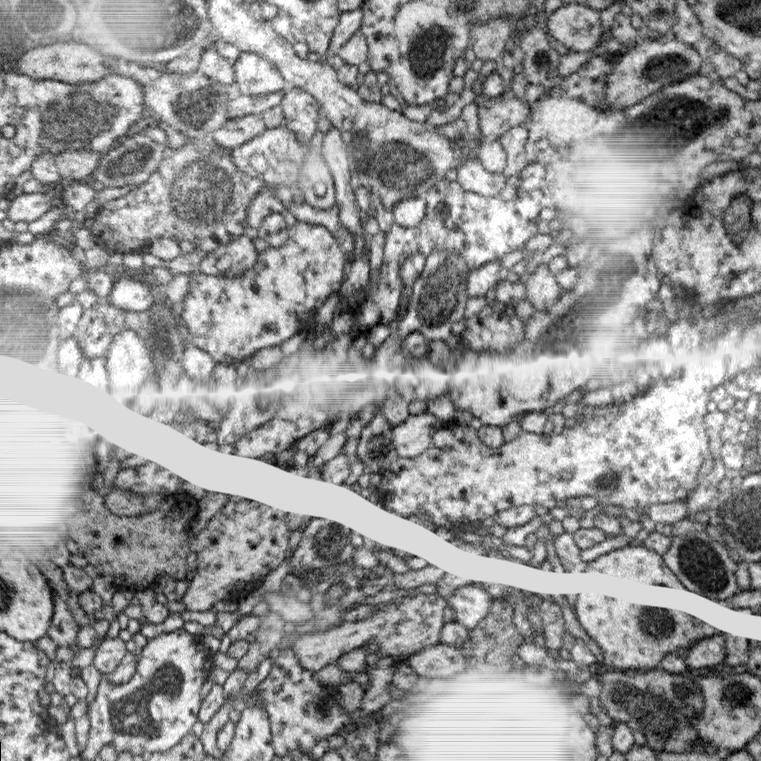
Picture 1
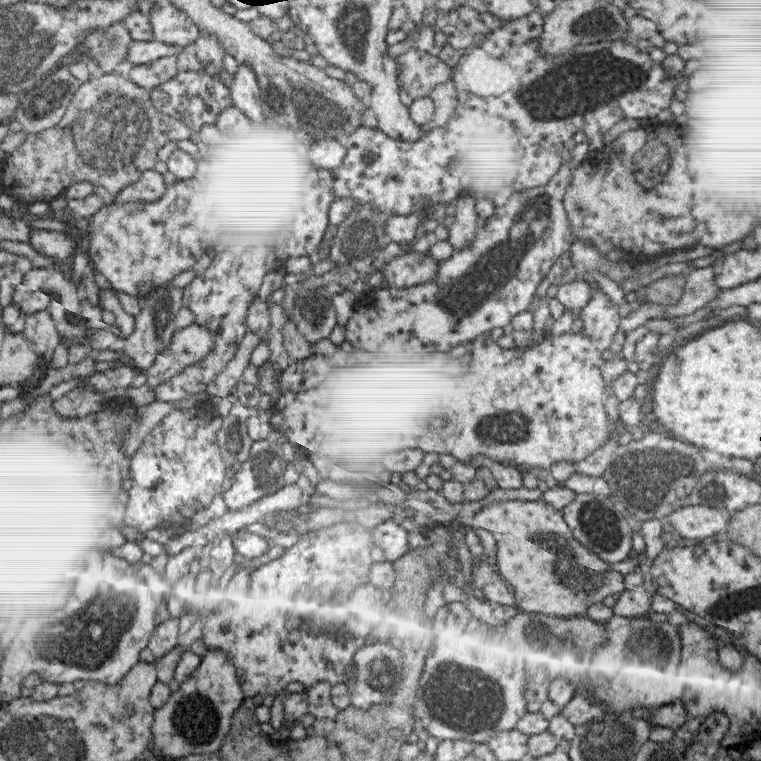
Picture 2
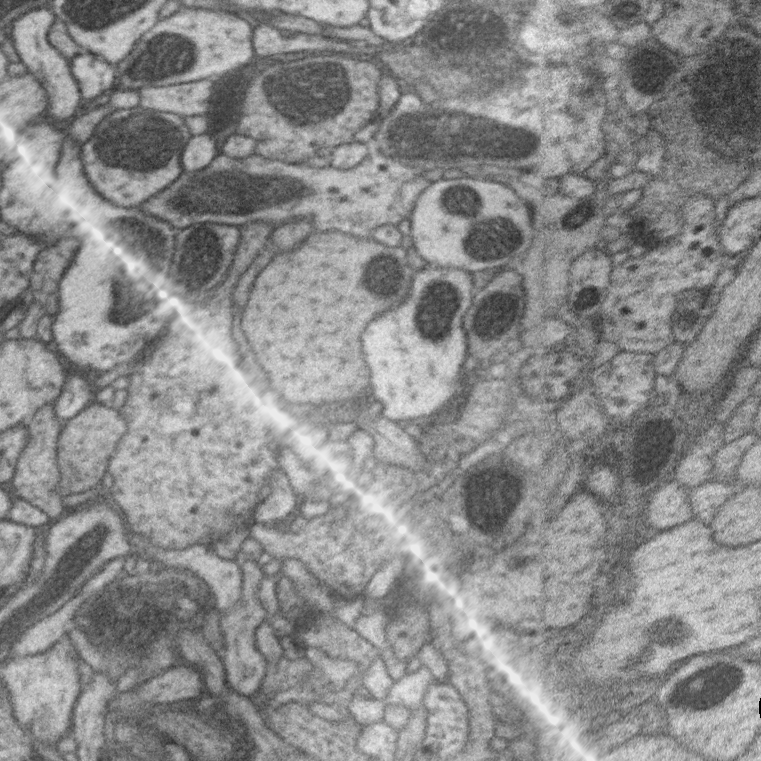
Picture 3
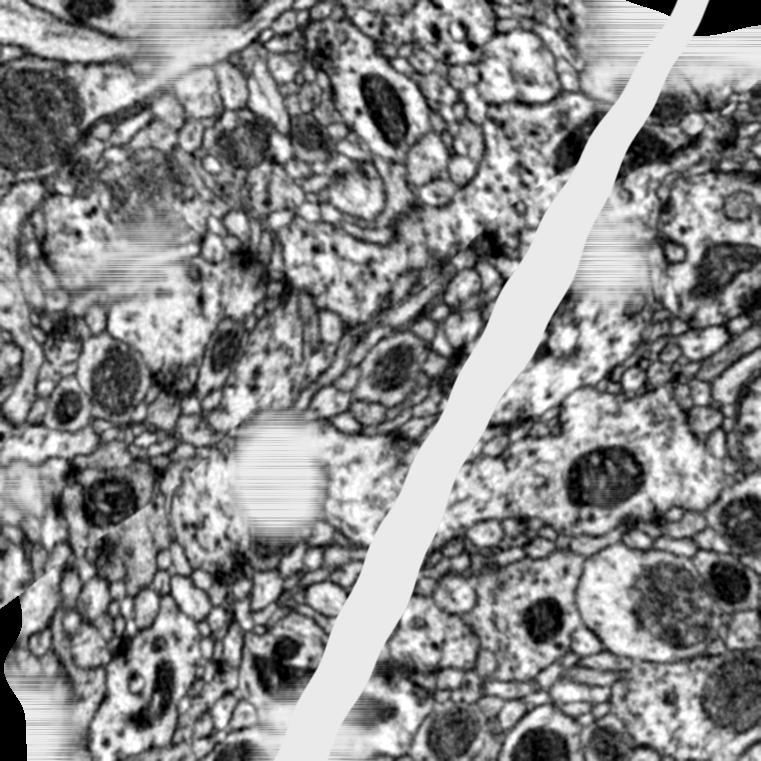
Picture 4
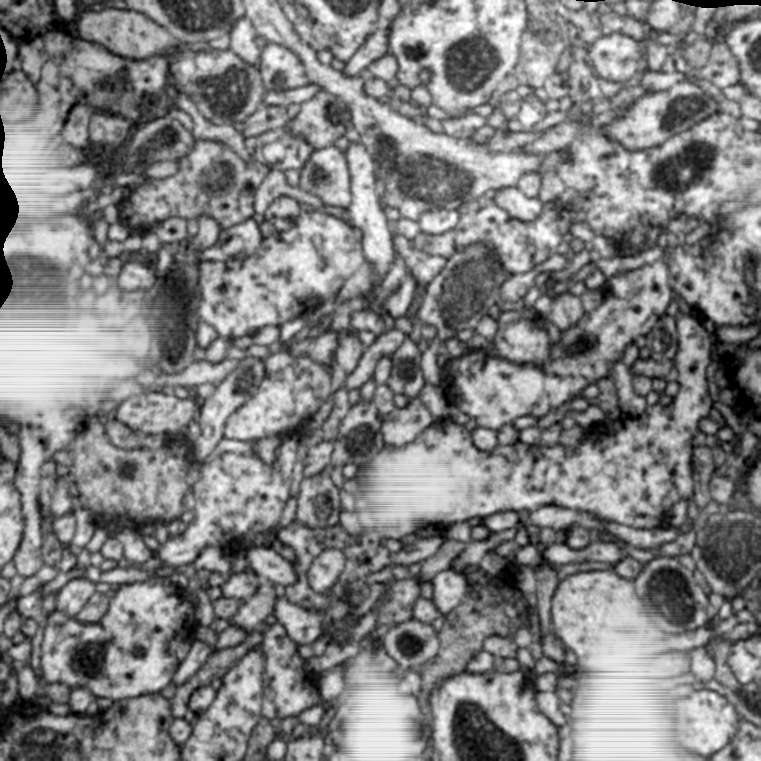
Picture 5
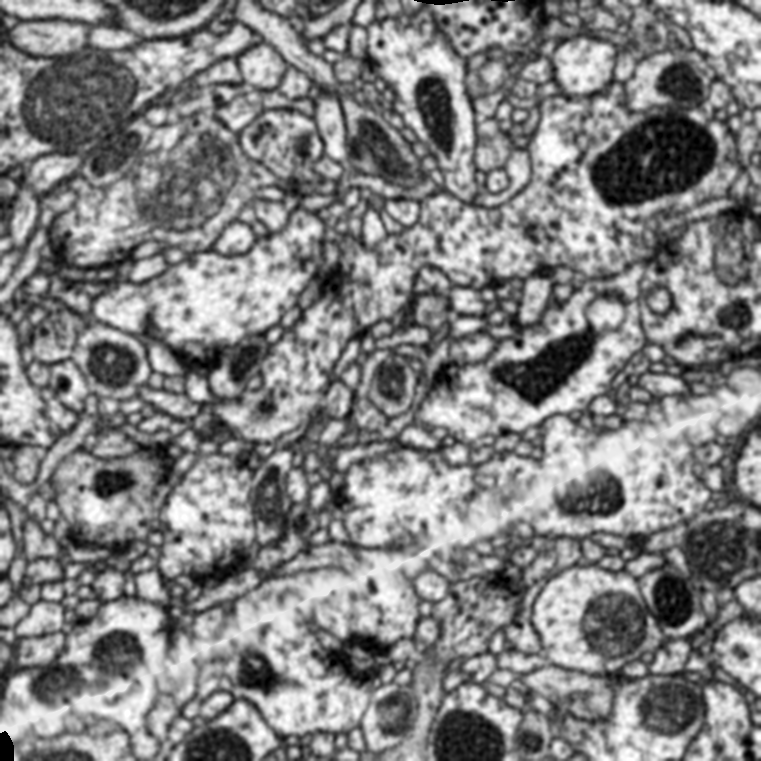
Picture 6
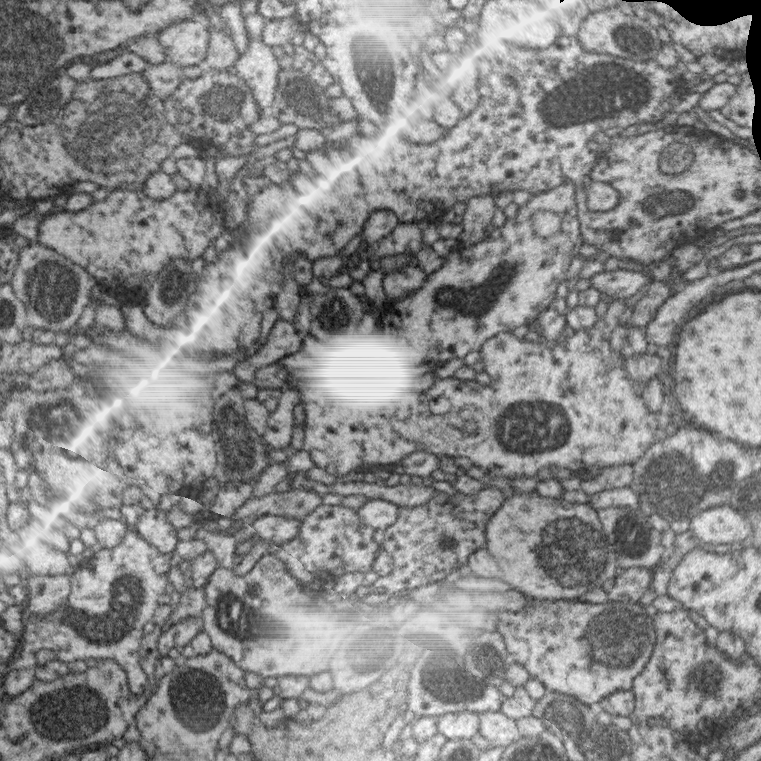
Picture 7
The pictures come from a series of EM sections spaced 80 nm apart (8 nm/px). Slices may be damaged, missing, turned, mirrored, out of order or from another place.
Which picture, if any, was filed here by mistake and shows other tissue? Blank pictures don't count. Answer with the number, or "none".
3

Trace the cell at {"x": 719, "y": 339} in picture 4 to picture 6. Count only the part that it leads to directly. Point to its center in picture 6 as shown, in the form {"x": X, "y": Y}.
{"x": 659, "y": 384}

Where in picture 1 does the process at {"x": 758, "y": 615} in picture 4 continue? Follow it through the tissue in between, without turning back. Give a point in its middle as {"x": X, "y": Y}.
{"x": 707, "y": 655}

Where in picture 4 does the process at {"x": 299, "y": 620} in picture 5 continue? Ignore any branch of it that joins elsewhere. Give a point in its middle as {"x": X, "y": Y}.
{"x": 427, "y": 639}

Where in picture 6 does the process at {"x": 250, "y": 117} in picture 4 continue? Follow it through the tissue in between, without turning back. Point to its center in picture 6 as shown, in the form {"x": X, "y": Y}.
{"x": 288, "y": 142}

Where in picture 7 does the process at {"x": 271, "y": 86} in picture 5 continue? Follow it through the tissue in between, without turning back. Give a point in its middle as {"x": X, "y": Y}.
{"x": 186, "y": 43}

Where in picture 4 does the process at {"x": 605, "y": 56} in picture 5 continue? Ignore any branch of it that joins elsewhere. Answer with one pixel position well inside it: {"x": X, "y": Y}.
{"x": 519, "y": 68}

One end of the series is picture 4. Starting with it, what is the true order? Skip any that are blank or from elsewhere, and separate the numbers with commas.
4, 7, 6, 2, 1, 5

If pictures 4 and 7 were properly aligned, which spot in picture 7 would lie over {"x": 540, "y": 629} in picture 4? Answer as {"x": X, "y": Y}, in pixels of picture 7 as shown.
{"x": 445, "y": 550}

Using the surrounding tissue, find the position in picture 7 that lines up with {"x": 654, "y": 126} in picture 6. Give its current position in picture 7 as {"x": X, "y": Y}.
{"x": 598, "y": 72}

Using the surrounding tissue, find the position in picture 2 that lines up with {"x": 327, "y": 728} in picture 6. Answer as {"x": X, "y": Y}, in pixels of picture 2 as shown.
{"x": 304, "y": 688}

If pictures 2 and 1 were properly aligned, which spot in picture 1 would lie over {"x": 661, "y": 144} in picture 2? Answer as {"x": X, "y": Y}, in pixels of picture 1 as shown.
{"x": 750, "y": 189}

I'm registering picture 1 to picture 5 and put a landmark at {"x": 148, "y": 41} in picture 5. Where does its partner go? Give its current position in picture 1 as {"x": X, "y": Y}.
{"x": 102, "y": 70}

